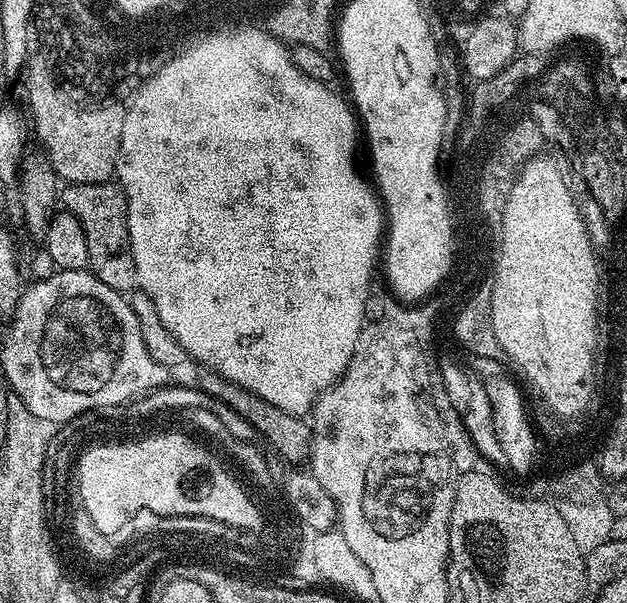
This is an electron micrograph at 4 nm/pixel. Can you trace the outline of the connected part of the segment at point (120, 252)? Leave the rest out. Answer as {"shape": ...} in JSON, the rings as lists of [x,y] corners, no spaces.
{"shape":[[[67,183],[60,192],[60,204],[84,226],[84,239],[88,242],[88,268],[104,286],[123,294],[135,291],[136,262],[132,258],[132,242],[128,238],[128,210],[126,195],[117,183]]]}

